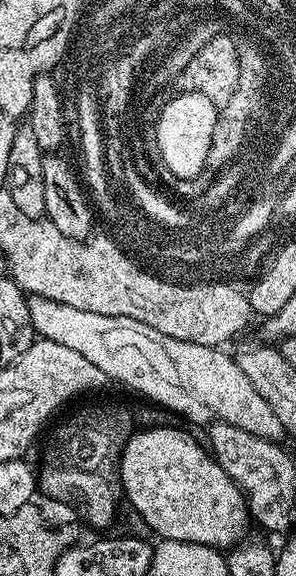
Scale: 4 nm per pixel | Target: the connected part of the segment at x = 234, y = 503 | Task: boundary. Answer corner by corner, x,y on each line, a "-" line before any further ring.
170,424
136,429
121,448
117,465
122,493
127,493
126,501
134,510
141,512
152,535
160,534
160,539
173,542
201,544
204,548
220,552
238,546
248,537
249,511
243,491
215,461
208,447
197,444
186,429
178,430

